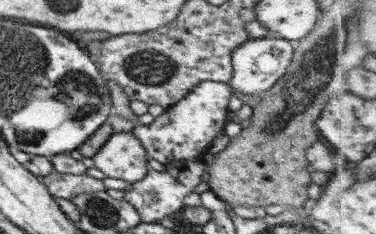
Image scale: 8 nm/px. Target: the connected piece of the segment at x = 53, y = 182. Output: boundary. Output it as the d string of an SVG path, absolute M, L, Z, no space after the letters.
M53 170L49 175L39 178L55 198L71 199L82 193L106 191L105 184L101 180L89 176L87 173L73 175Z

